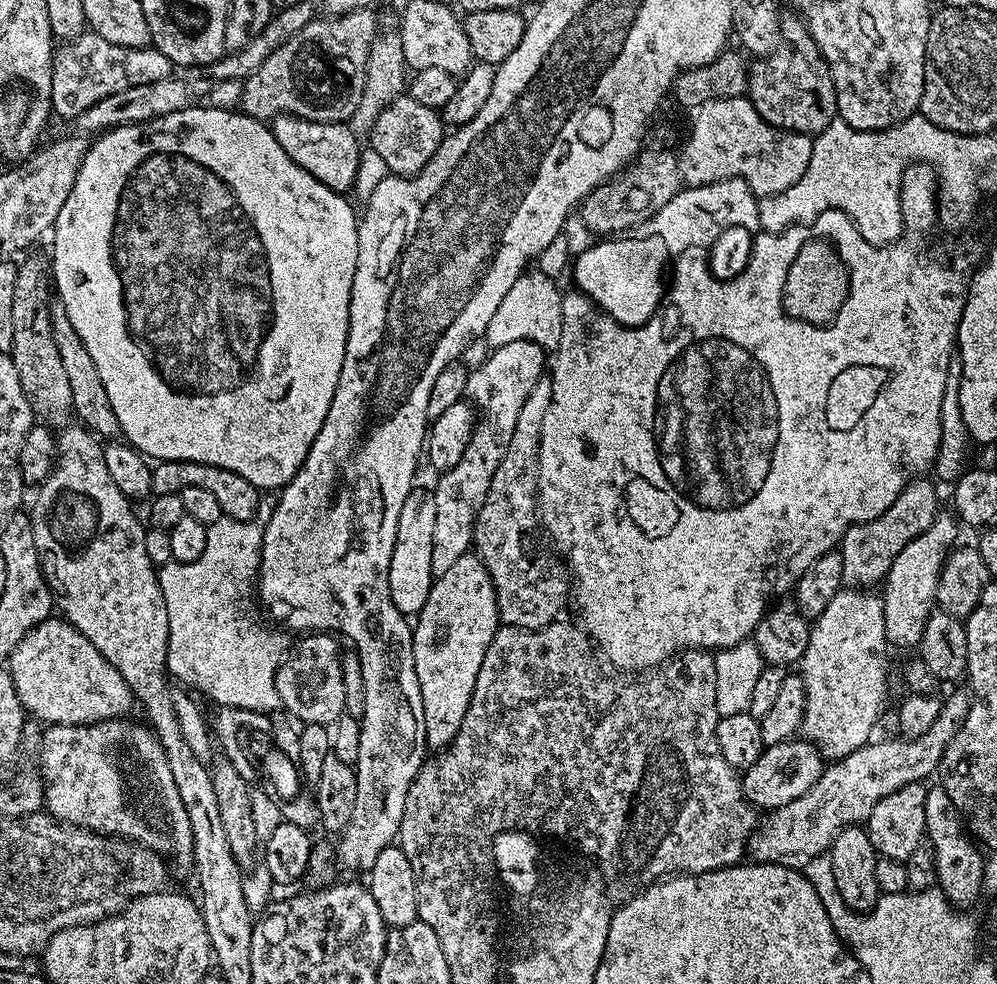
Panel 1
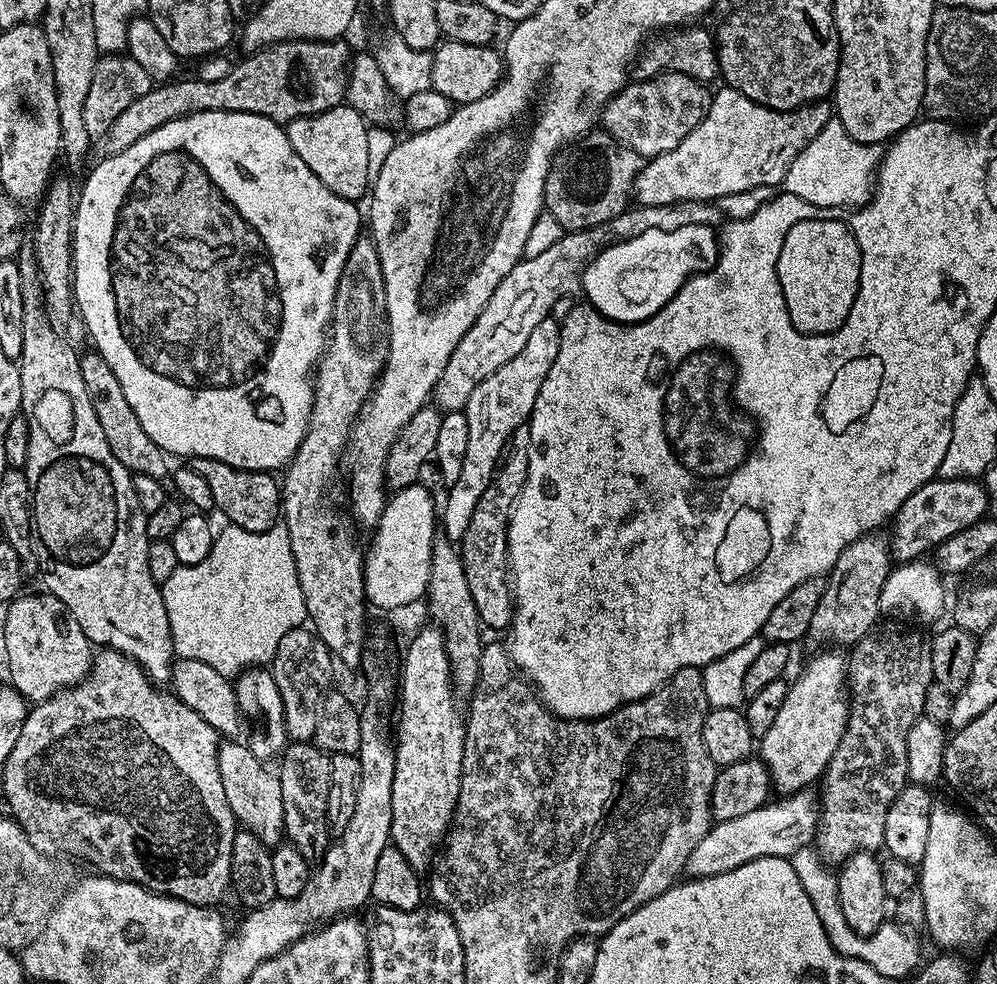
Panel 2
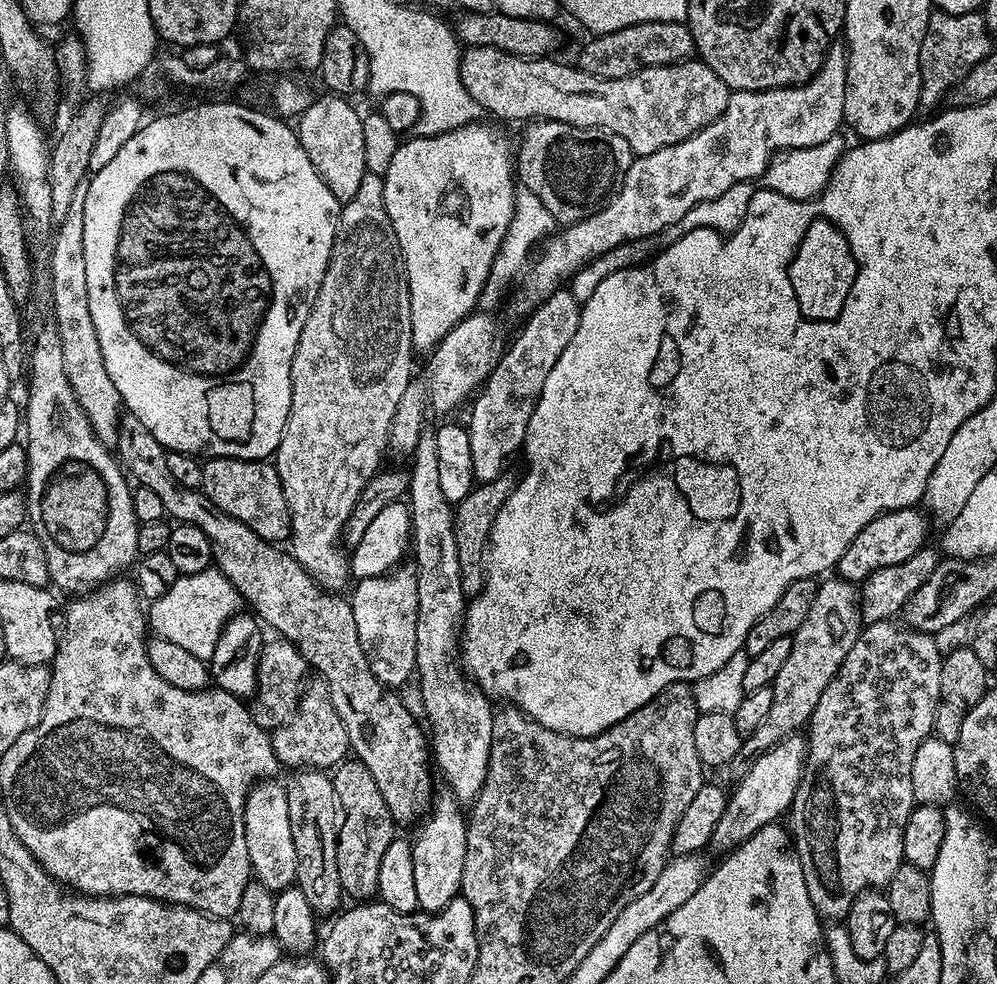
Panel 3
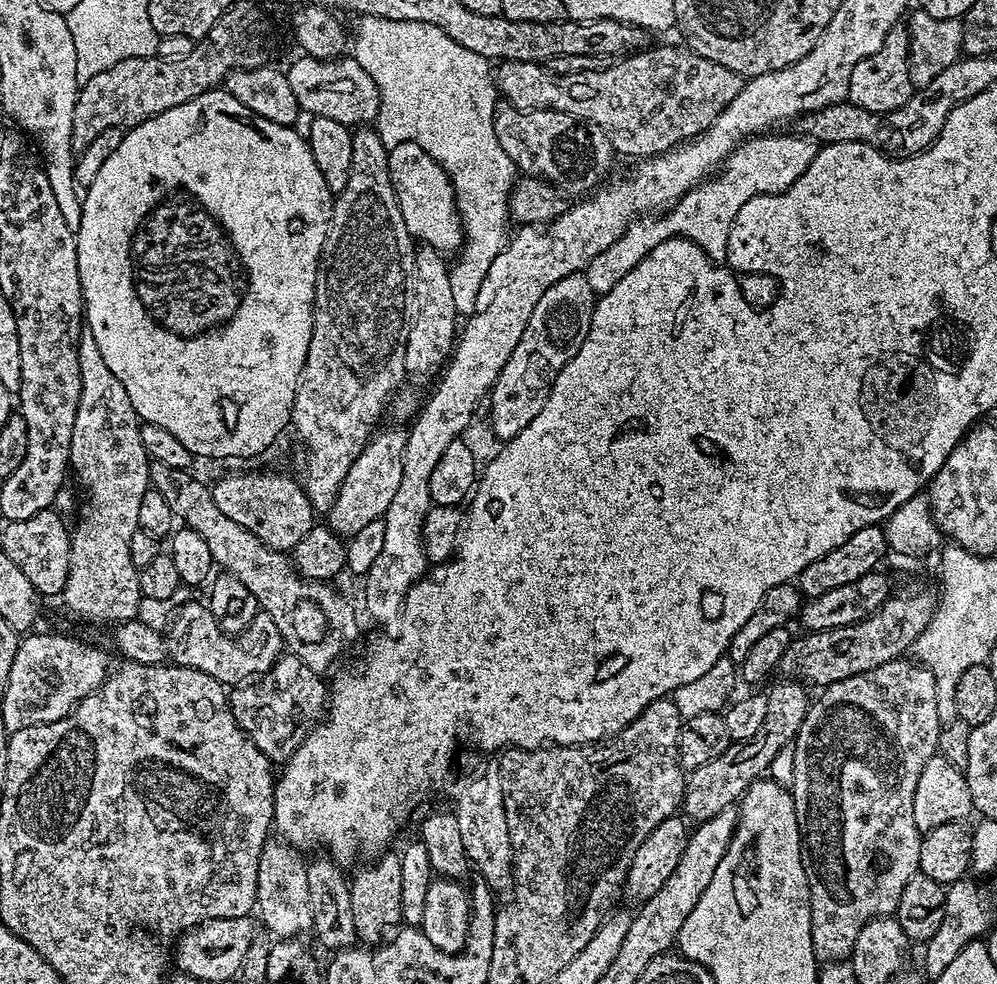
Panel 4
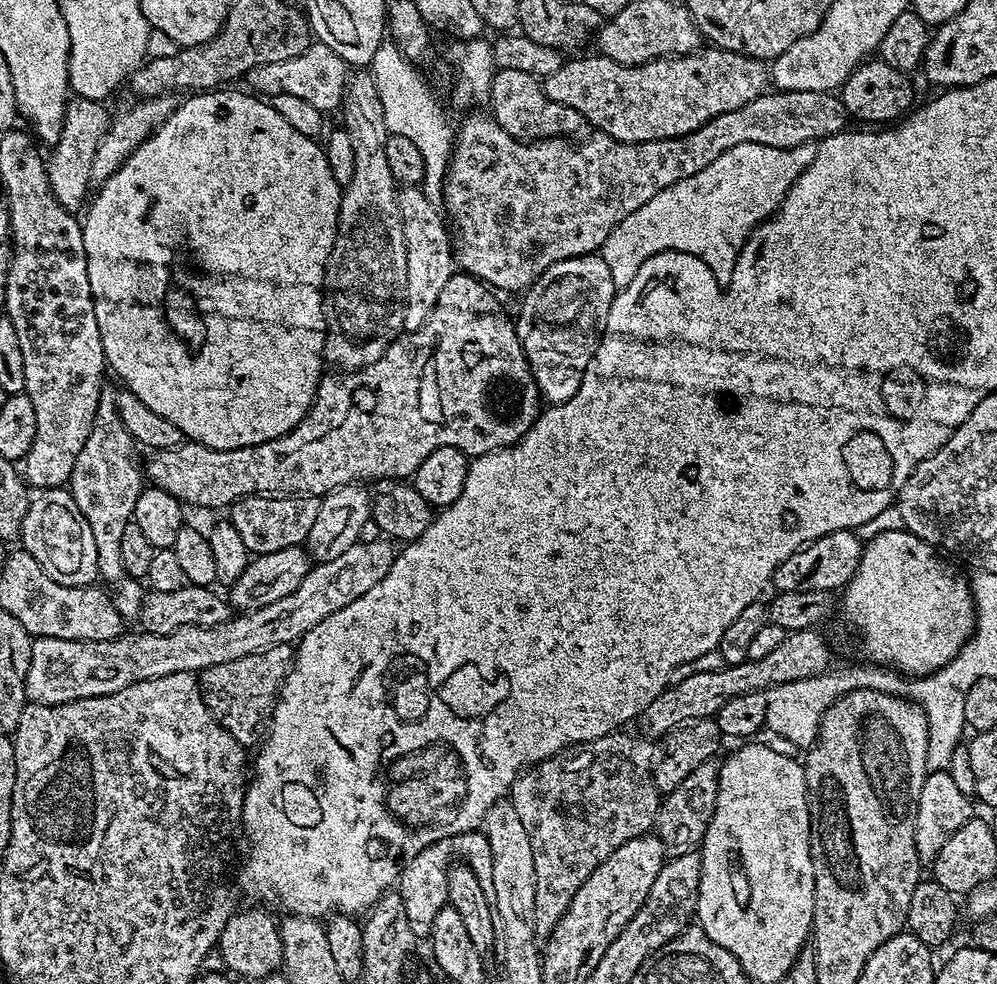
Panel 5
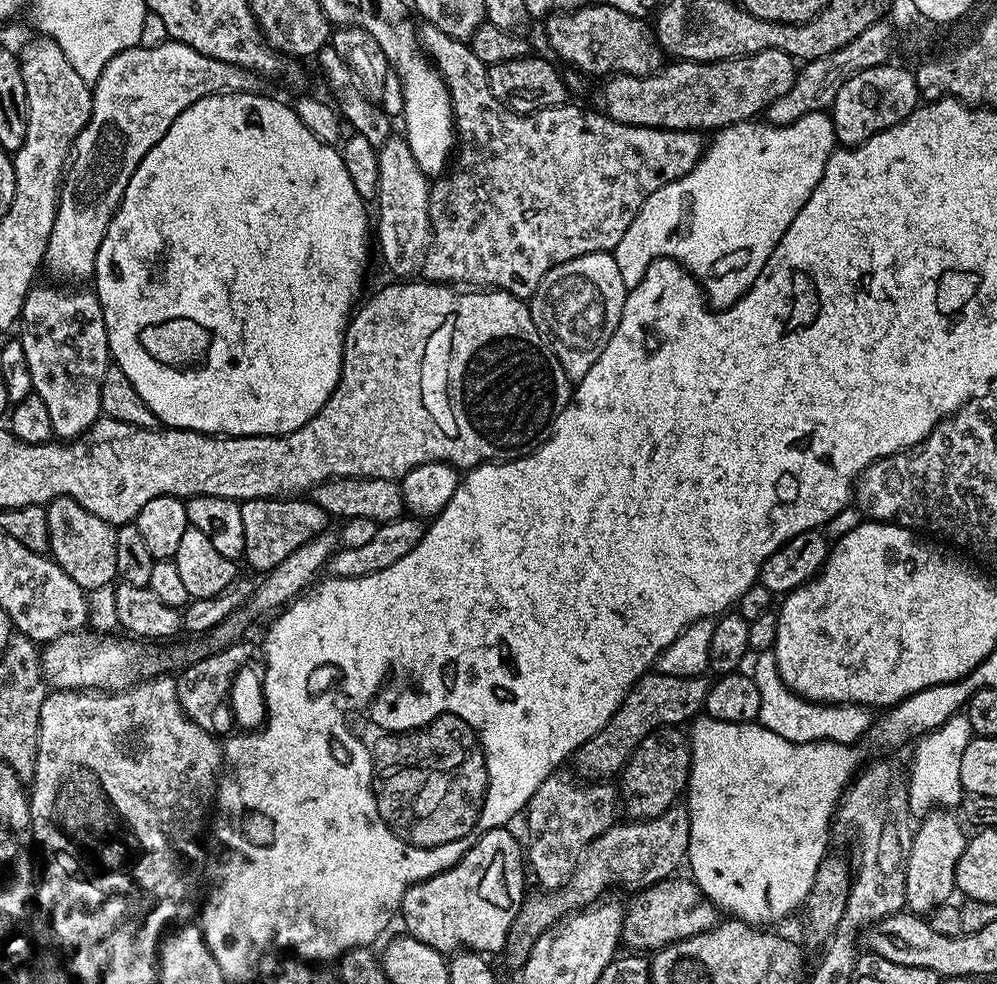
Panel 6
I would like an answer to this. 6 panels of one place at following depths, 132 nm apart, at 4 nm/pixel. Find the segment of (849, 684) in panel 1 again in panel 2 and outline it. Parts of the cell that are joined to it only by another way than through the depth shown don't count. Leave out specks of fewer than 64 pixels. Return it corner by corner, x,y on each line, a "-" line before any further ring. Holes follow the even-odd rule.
820,650
816,657
809,662
804,668
804,673
795,681
791,681
788,693
786,694
786,702
782,702
782,707
778,710
778,715
774,718
774,723
770,725
770,730
766,730
766,734
758,742
758,756
764,761
765,766
768,767
768,775
772,778
773,789
780,794
791,794
794,792
803,792
809,786
815,785
821,779
826,770
826,766
830,762
830,758
834,758
834,750
838,750
838,742
842,742
842,734
848,725
848,705
850,697
846,691
848,682
848,666
843,655
839,656
839,651
836,650

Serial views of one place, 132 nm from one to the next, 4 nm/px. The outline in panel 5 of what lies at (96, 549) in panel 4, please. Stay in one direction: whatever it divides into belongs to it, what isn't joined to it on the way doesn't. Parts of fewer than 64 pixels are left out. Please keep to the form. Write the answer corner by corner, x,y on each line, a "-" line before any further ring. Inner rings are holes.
108,391
100,393
90,438
86,438
86,446
82,446
82,454
78,454
74,462
70,491
74,502
78,502
84,520
90,522
90,530
94,530
94,544
98,546
99,579
119,582
125,579
122,533
128,524
133,523
134,506
146,487
146,476
142,471
142,460
136,457
138,445
130,430
122,426
122,418
118,416
116,392

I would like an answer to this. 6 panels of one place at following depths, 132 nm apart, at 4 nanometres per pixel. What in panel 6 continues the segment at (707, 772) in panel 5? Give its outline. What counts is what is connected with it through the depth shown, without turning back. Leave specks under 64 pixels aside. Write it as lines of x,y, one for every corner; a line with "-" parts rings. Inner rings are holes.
673,806
649,820
627,823
617,822
597,840
593,840
586,855
576,865
575,874
567,877
559,890
544,890
542,894
529,895
521,904
507,935
504,951
505,957
508,956
515,968
523,966
533,944
547,928
552,928
565,916
597,903
607,893
604,892
607,888
625,884
631,890
636,890
675,877
679,873
676,871
685,867
690,846
687,807

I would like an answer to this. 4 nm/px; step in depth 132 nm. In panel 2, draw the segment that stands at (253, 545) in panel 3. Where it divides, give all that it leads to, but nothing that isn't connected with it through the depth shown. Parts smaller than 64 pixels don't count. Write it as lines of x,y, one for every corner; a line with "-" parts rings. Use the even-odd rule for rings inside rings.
95,350
85,351
80,357
80,369
82,382
86,382
86,394
90,394
94,414
98,414
102,434
106,434
110,450
114,450
114,458
118,458
118,462
122,462
122,466
126,466
133,474
150,474
150,478
164,480
170,472
169,457
164,449
152,441
150,434
142,430
142,422
138,422
138,414
134,414
130,402
126,402
126,394
118,378
114,378
114,370
110,370
106,358
102,358
102,354

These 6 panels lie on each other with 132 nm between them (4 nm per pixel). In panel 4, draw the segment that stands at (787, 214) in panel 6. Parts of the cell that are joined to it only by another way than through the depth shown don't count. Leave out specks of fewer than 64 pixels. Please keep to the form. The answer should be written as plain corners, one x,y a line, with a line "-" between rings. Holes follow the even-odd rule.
761,134
745,140
729,154
715,175
703,180
697,188
691,188
673,208
657,216
649,214
633,220
614,246
602,250
602,254
588,264
586,275
592,289
597,294
614,290
614,286
622,282
622,278
630,274
630,270
634,270
634,266
638,266
650,250
654,250
654,246
672,236
694,242
714,262
727,261
730,256
728,239
734,218
738,218
738,210
742,210
742,206
746,206
746,202
755,196
784,192
820,152
821,145
810,136
776,135
780,134

